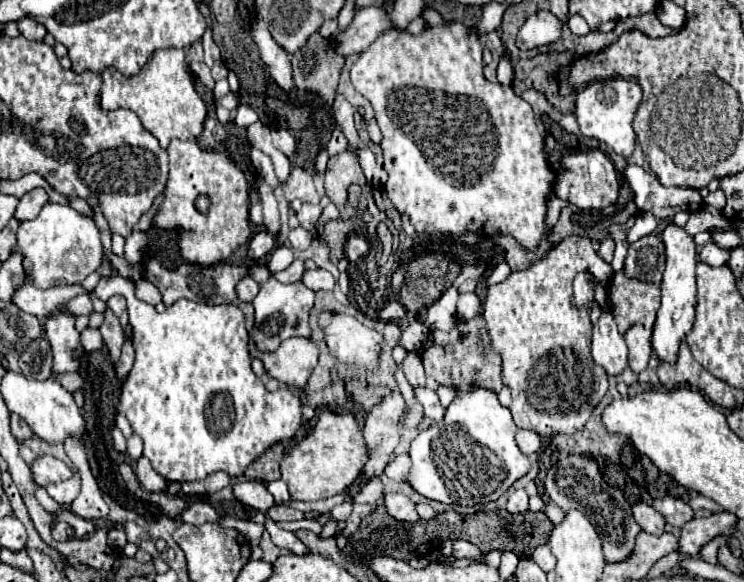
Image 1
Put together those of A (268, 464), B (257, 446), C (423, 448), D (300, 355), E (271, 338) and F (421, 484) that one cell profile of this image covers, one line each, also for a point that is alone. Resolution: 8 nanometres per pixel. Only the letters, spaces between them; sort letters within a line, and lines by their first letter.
A
B
C F
D
E

